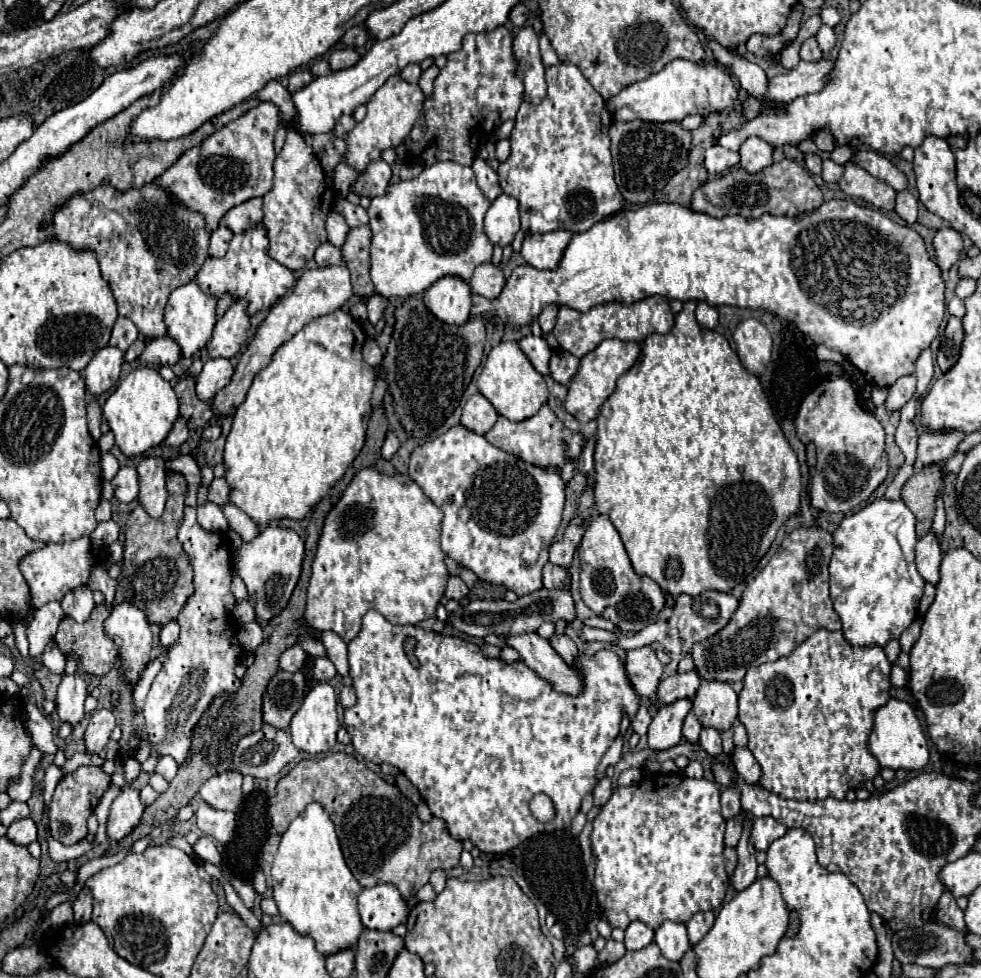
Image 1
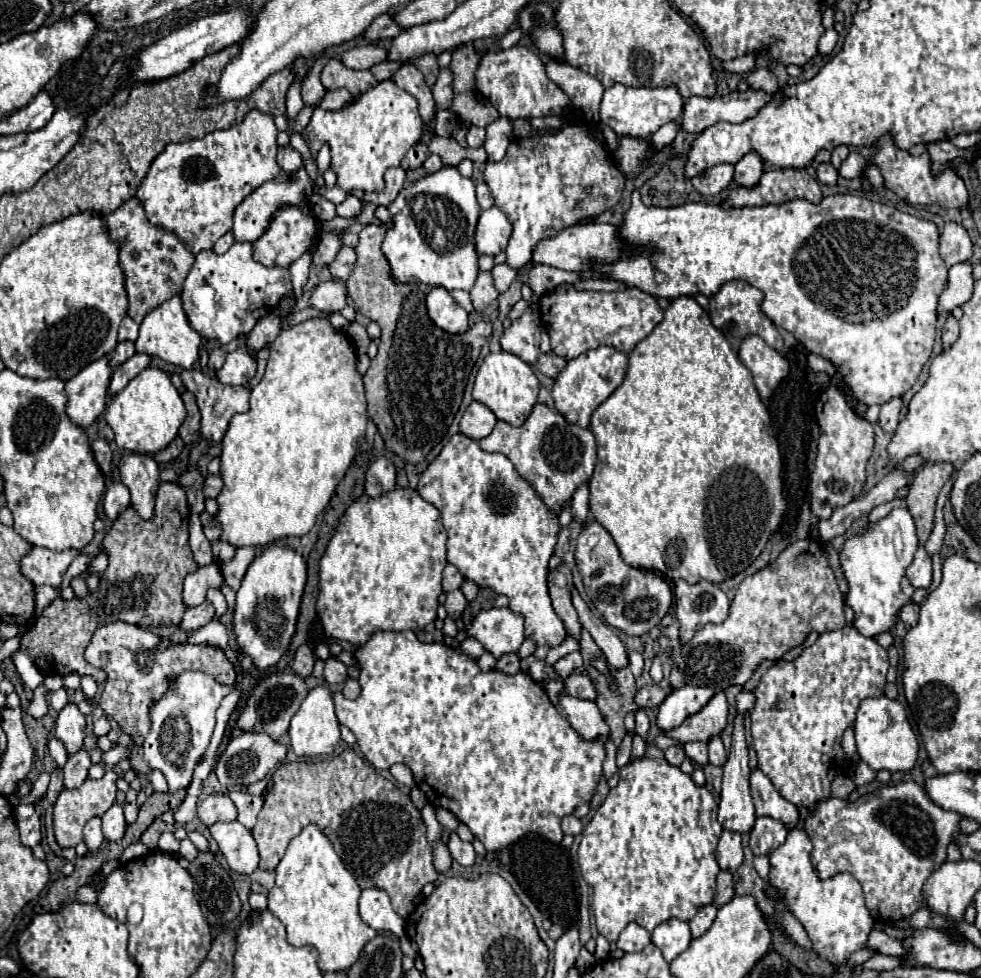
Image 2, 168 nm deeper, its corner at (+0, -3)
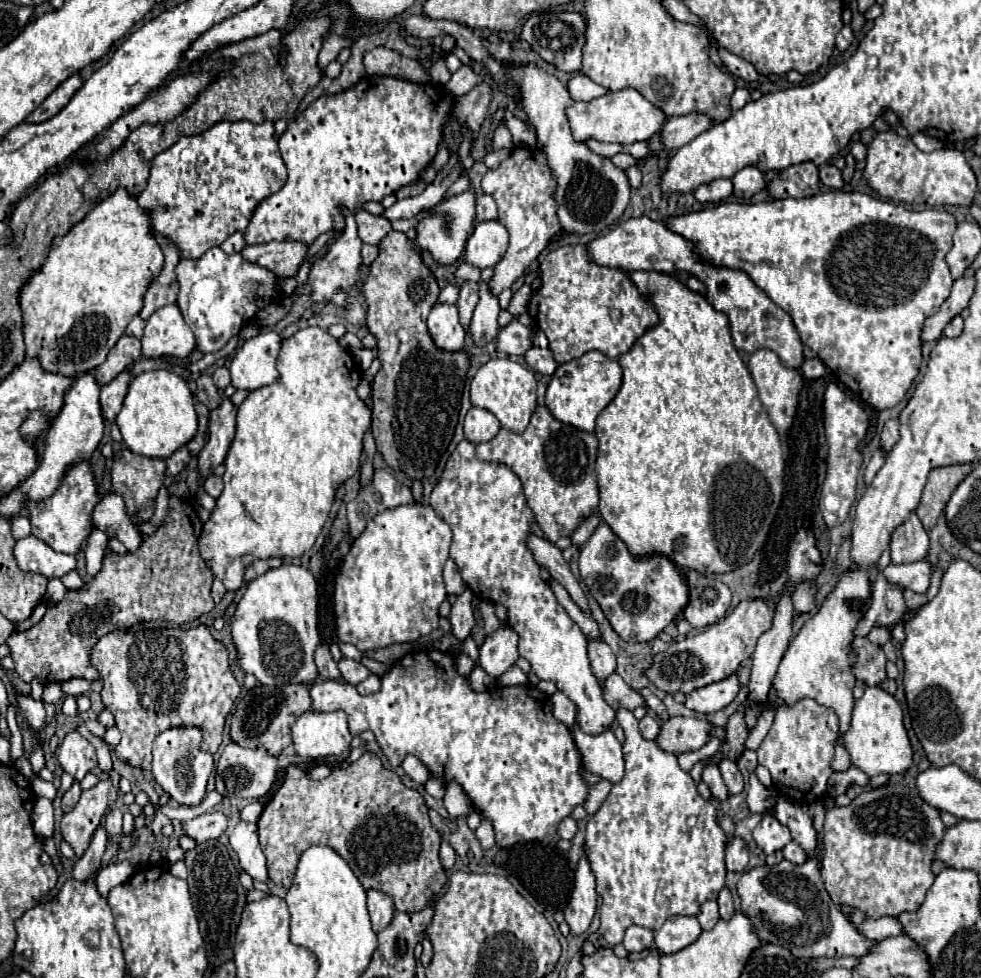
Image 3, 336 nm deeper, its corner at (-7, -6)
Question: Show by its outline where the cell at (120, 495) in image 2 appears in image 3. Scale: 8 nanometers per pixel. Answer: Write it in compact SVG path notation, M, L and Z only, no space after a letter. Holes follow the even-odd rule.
M109 493L95 505L91 517L93 517L93 525L97 529L107 533L109 539L113 539L113 537L119 539L129 551L135 551L141 545L141 535L133 527L131 517L125 511L123 497Z

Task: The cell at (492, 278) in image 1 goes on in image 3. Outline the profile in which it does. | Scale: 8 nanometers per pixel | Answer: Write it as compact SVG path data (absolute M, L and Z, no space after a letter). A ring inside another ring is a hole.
M481 283L479 303L475 307L471 329L469 329L475 345L483 347L483 345L491 343L497 337L497 333L499 333L499 325L497 325L499 311L501 311L501 307L499 307L497 297L489 293L487 283Z

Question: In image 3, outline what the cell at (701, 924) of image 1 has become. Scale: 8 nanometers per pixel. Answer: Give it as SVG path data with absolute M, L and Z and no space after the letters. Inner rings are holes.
M705 901L697 913L697 919L701 923L701 927L705 931L709 931L711 927L715 927L715 923L719 921L719 911L717 911L717 901Z

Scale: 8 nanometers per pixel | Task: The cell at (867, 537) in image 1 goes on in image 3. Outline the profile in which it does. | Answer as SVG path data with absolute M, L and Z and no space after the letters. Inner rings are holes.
M911 513L911 517L893 531L891 561L895 565L921 561L921 559L925 559L927 551L929 551L927 531L923 529L917 513Z

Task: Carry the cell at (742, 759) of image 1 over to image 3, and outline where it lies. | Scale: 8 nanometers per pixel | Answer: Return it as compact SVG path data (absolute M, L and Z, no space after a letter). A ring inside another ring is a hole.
M777 795L777 803L771 813L779 819L779 823L791 829L793 841L797 841L805 849L807 859L813 859L817 849L817 831L813 829L807 805L799 805L787 797Z

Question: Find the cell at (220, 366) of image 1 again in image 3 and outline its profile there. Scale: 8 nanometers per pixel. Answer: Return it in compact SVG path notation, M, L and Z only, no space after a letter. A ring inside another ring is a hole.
M263 331L247 339L233 355L231 385L235 389L255 391L279 379L275 359L281 349L281 335L277 331Z

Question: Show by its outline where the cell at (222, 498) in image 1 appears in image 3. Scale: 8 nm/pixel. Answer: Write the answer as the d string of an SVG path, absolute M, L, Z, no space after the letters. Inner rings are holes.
M211 475L211 477L207 479L207 483L205 483L205 491L207 491L213 499L217 499L217 497L221 495L221 491L223 491L223 479L217 477L217 475Z

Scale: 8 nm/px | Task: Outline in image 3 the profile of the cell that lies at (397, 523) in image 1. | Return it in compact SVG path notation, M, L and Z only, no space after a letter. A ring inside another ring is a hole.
M413 503L413 505L403 505L403 507L395 507L391 511L383 511L379 515L375 515L363 535L359 535L359 539L353 541L351 551L345 555L343 565L341 565L341 573L335 579L335 615L337 615L337 637L341 643L353 643L357 649L361 651L375 651L375 649L383 649L387 645L393 643L413 643L419 637L431 633L433 629L437 629L437 621L439 621L439 605L441 601L447 597L445 593L445 585L443 585L443 565L449 559L449 545L451 545L451 527L439 519L435 515L435 511L429 505L421 505L421 503Z

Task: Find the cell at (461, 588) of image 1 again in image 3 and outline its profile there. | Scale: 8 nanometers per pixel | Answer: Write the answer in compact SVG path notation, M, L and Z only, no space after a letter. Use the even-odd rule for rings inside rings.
M465 589L457 603L451 607L451 615L449 615L449 621L451 621L451 631L453 635L459 639L459 641L465 641L475 625L475 617L473 617L473 607L471 607L471 599L473 599L473 593L471 589Z

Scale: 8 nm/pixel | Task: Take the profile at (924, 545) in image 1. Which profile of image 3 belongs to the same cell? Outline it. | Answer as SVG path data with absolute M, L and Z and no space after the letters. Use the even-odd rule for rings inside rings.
M917 561L909 565L893 565L885 567L885 577L889 583L899 585L903 589L911 589L915 593L925 593L931 579L931 567L927 561Z

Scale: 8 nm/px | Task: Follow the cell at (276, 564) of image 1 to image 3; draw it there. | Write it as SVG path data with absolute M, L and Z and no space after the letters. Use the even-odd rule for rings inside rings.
M281 565L251 581L237 603L229 627L239 667L255 675L261 685L307 685L319 675L313 659L321 641L317 629L317 581L309 569Z

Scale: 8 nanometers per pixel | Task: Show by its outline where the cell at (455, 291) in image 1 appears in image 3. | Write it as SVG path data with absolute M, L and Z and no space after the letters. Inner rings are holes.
M439 303L431 309L427 317L427 329L433 343L443 351L461 351L465 341L465 331L459 323L459 313L455 305Z

